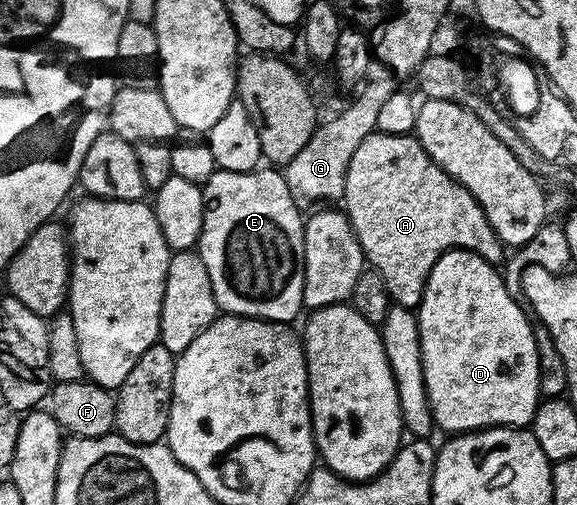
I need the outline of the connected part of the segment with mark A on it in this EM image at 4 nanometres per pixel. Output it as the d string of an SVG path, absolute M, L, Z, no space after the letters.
M377 131L368 134L364 139L364 143L360 143L360 147L356 147L356 151L348 163L346 182L344 183L344 191L342 192L342 201L344 202L346 218L350 220L352 231L356 235L356 239L362 248L365 264L369 266L369 268L375 269L380 275L380 279L384 279L384 287L388 287L391 302L396 305L403 305L405 309L417 310L418 304L422 302L422 292L426 286L426 280L432 271L432 267L436 263L436 259L440 259L440 255L444 255L449 249L467 249L491 263L498 263L498 260L502 257L502 252L504 252L502 240L498 238L496 231L492 231L492 223L488 223L488 219L484 215L480 203L476 203L476 199L473 195L469 193L460 182L456 179L452 179L452 175L445 173L445 171L430 158L428 151L424 151L424 147L419 143L417 137L413 135L401 137L400 135L388 135L387 133L379 133Z

